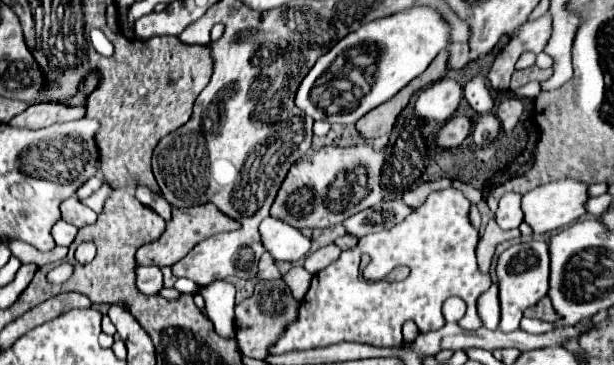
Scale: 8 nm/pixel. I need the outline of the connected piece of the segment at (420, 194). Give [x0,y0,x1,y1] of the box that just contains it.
[403,180,451,208]

